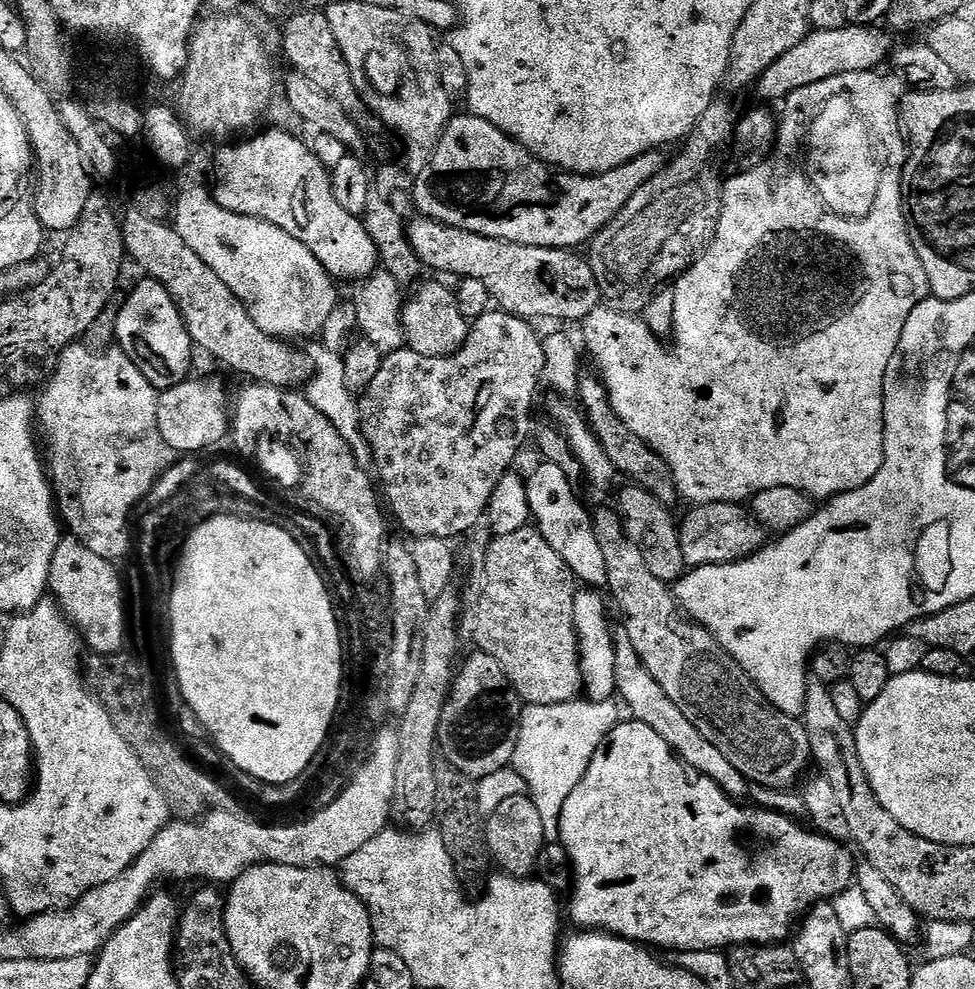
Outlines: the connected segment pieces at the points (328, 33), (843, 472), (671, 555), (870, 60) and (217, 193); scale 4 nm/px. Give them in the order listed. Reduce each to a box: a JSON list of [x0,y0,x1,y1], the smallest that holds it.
[[284,10,366,114],[582,181,929,505],[618,483,686,582],[754,26,894,102],[210,132,379,282]]

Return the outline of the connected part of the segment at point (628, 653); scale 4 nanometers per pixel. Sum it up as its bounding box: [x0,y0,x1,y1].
[612,624,750,797]

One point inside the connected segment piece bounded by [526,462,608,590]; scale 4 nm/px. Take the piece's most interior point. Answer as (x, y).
(559, 515)

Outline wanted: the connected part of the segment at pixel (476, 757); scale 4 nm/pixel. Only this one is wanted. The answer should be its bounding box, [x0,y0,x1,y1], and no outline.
[438,650,521,781]

